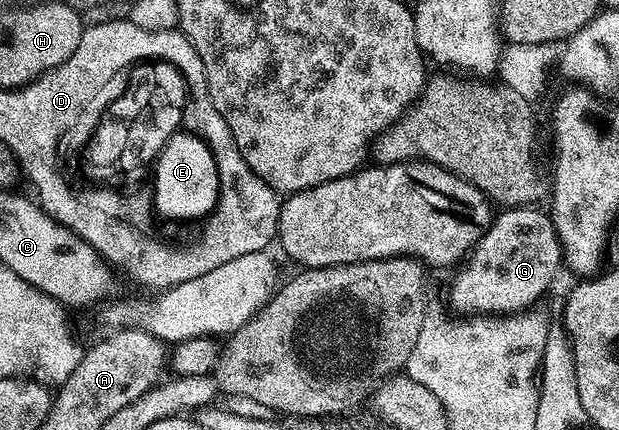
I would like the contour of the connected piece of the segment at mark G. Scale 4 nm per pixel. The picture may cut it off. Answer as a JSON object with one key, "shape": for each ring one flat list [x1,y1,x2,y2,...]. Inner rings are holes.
{"shape":[[537,208,502,209,485,229,484,236,456,271,457,279,449,290,454,306,461,309,458,311,482,312,487,316,521,312,552,284,557,269,563,266,561,245,552,217,546,211,544,214,533,209]]}

